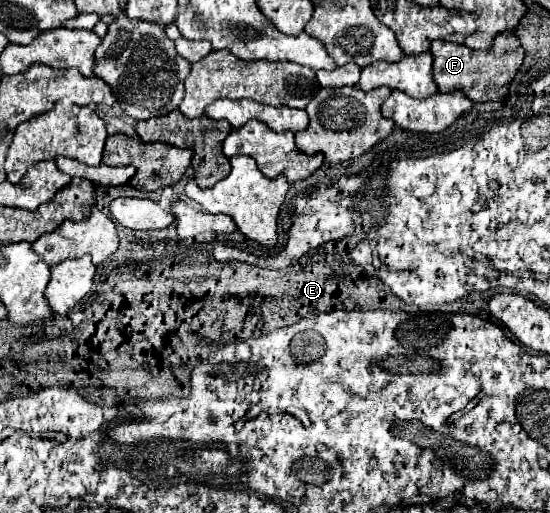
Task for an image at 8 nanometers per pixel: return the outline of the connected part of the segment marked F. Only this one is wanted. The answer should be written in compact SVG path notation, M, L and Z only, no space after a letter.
M512 31L498 33L494 37L492 49L486 49L486 51L476 51L466 45L456 45L456 43L446 43L446 41L434 41L430 45L430 53L434 57L434 81L436 81L438 89L442 93L460 89L476 103L504 99L508 93L508 85L514 79L514 75L520 69L522 59L524 59L524 49Z

